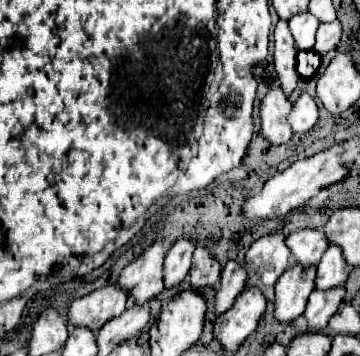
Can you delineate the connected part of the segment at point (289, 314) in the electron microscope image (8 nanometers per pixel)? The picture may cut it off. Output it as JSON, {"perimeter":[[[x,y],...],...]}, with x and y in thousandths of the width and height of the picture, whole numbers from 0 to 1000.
{"perimeter":[[[814,747],[792,758],[764,798],[764,893],[775,904],[814,904],[847,871],[853,837],[869,820],[875,753]]]}

